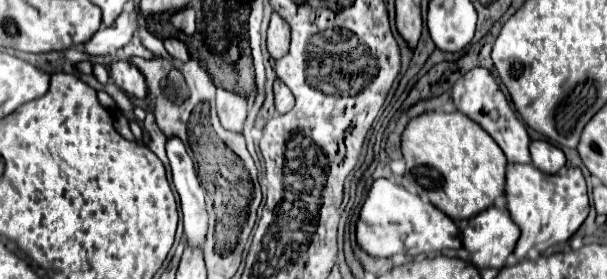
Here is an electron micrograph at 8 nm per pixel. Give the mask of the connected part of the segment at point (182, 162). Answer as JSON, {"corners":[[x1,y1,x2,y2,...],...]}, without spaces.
{"corners":[[174,136,166,142,166,154,172,168,172,180,180,196,184,234,188,238,188,244,202,246,206,238,208,214,204,208,204,188,200,186,200,180,196,176,194,162,186,152,184,142,176,140]]}

